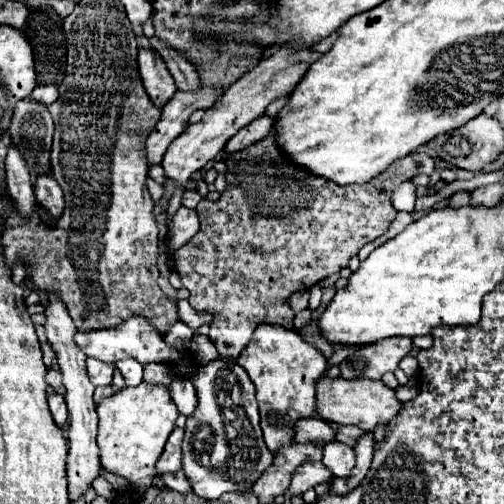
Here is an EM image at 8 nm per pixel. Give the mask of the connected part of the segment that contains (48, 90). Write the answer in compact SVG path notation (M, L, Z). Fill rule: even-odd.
M48 84L48 86L36 86L32 90L32 96L30 96L32 102L40 102L44 106L50 106L54 100L58 100L58 88L54 84Z

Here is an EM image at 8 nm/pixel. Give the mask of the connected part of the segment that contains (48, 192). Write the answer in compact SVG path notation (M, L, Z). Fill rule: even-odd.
M42 174L34 180L34 194L36 194L36 202L44 206L54 218L62 214L64 196L62 196L62 188L58 186L52 174Z

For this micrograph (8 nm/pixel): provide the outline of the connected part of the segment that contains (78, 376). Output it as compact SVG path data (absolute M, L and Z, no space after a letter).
M52 294L48 296L48 300L50 300L50 306L46 308L44 328L46 328L46 338L58 356L60 372L64 376L64 386L66 386L64 398L66 398L68 412L70 412L70 428L68 428L70 452L68 452L66 472L68 472L68 494L70 494L70 500L74 502L90 488L90 482L100 474L100 456L98 456L98 446L96 446L98 416L96 416L96 404L92 402L94 386L90 384L88 374L86 374L86 354L82 354L82 350L78 350L78 346L72 340L76 326L72 322L72 318L68 316L68 310L62 300L54 298Z

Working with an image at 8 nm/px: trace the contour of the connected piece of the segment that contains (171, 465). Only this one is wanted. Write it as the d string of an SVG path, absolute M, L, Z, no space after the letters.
M174 428L166 442L166 448L158 460L158 474L176 472L182 468L182 438L184 438L184 430Z

